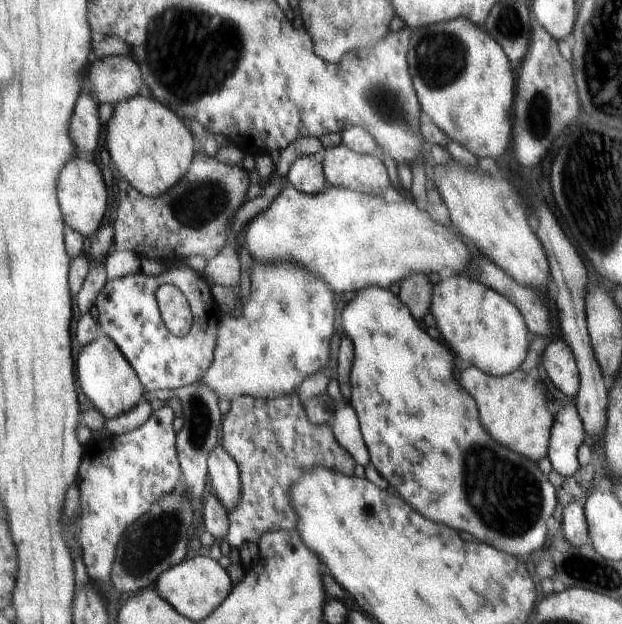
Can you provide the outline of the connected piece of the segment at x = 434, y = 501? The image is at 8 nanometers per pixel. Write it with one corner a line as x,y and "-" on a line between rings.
369,287
352,293
341,314
341,334
352,339
356,351
350,405
358,417
370,464
402,499
432,521
462,529
506,553
528,555
540,549
546,541
546,519
558,505
556,489
532,459
509,446
502,447
478,421
476,399
460,389
452,375
452,355
416,325
412,311
400,305
389,289

